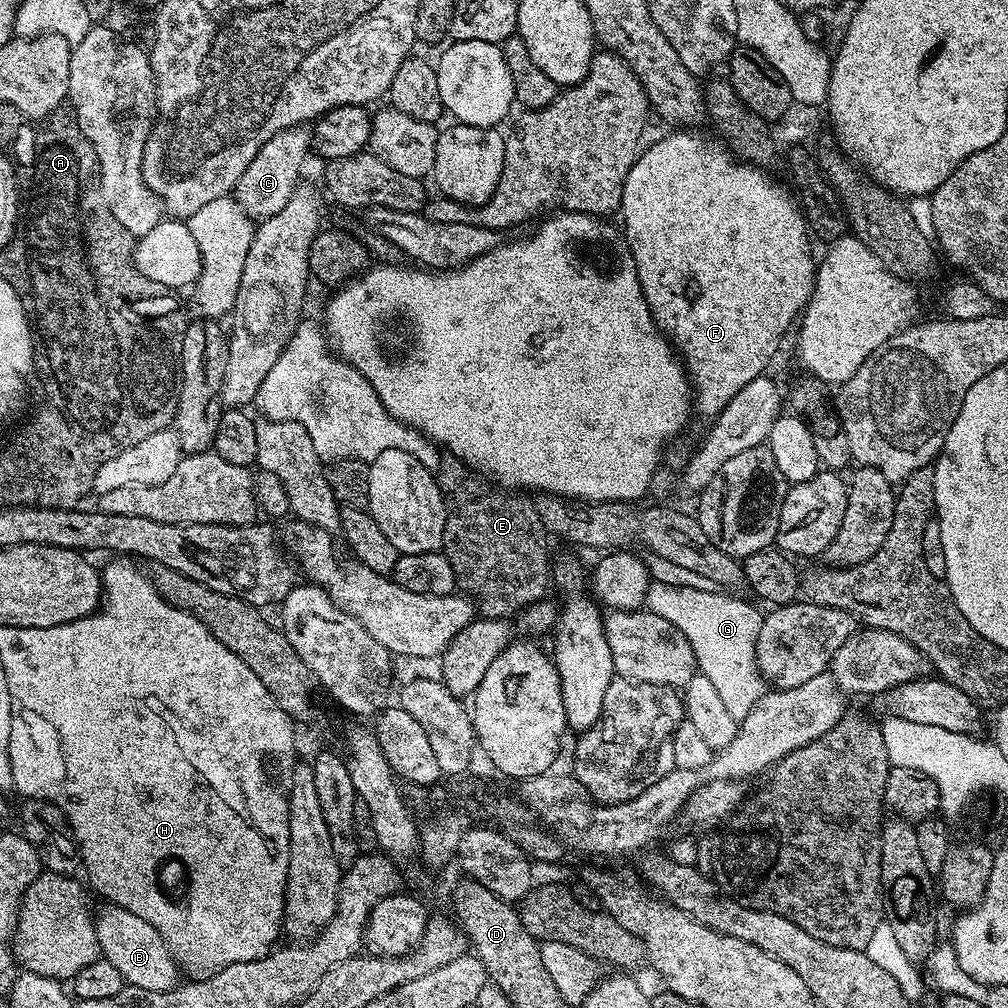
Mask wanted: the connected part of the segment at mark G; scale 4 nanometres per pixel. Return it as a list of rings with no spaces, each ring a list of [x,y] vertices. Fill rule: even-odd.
[[[649,583],[648,598],[646,601],[647,611],[658,614],[667,620],[677,632],[682,633],[690,642],[694,650],[694,658],[699,675],[710,678],[714,690],[722,698],[726,710],[735,720],[742,721],[746,714],[758,702],[758,698],[766,691],[766,681],[761,675],[760,668],[756,664],[755,642],[761,624],[761,613],[756,613],[755,603],[747,604],[744,600],[739,600],[739,595],[729,594],[721,590],[711,592],[710,590],[690,590],[690,586],[670,586],[669,584]]]

